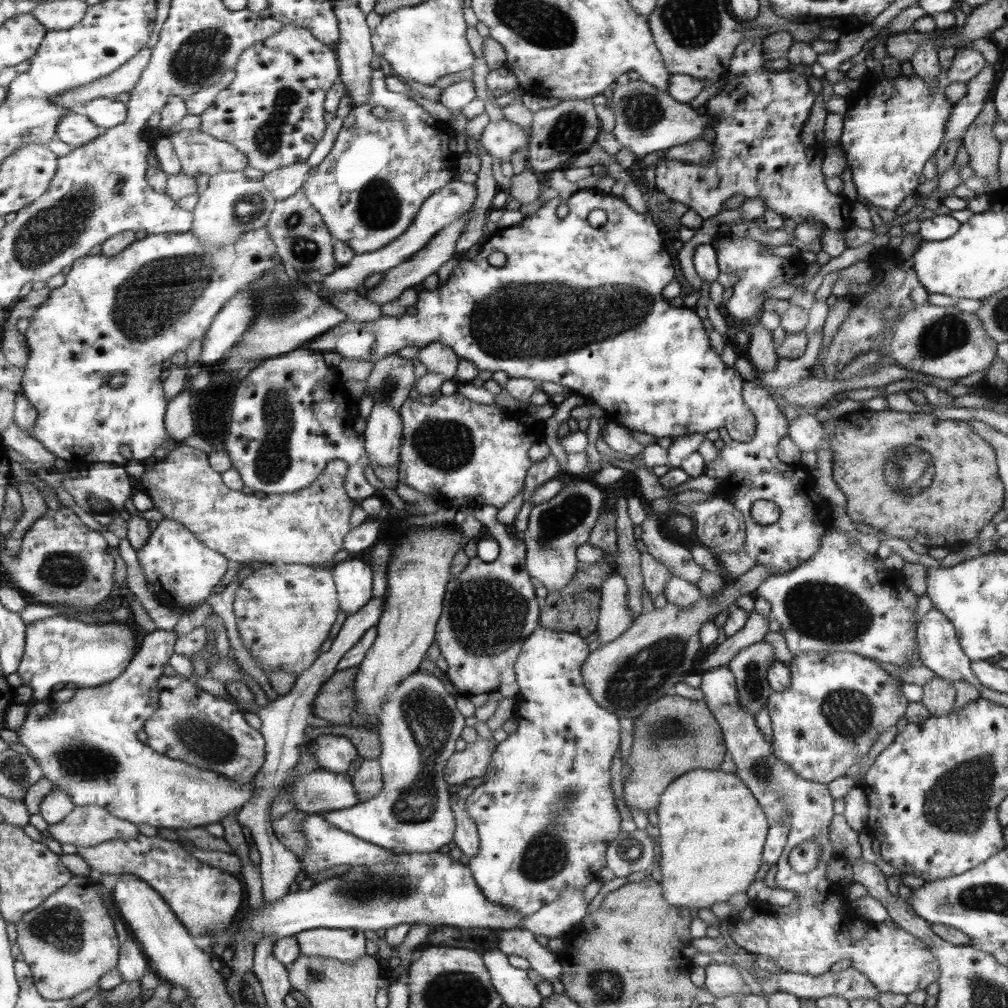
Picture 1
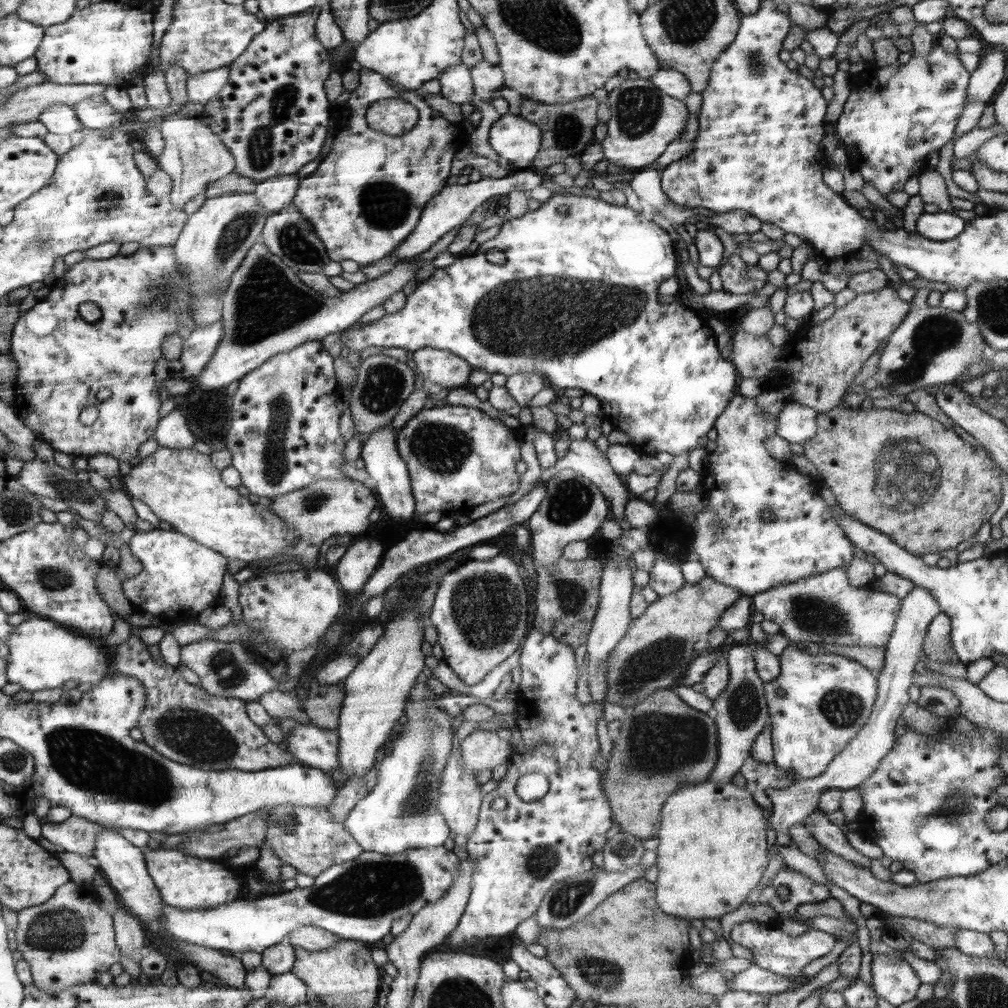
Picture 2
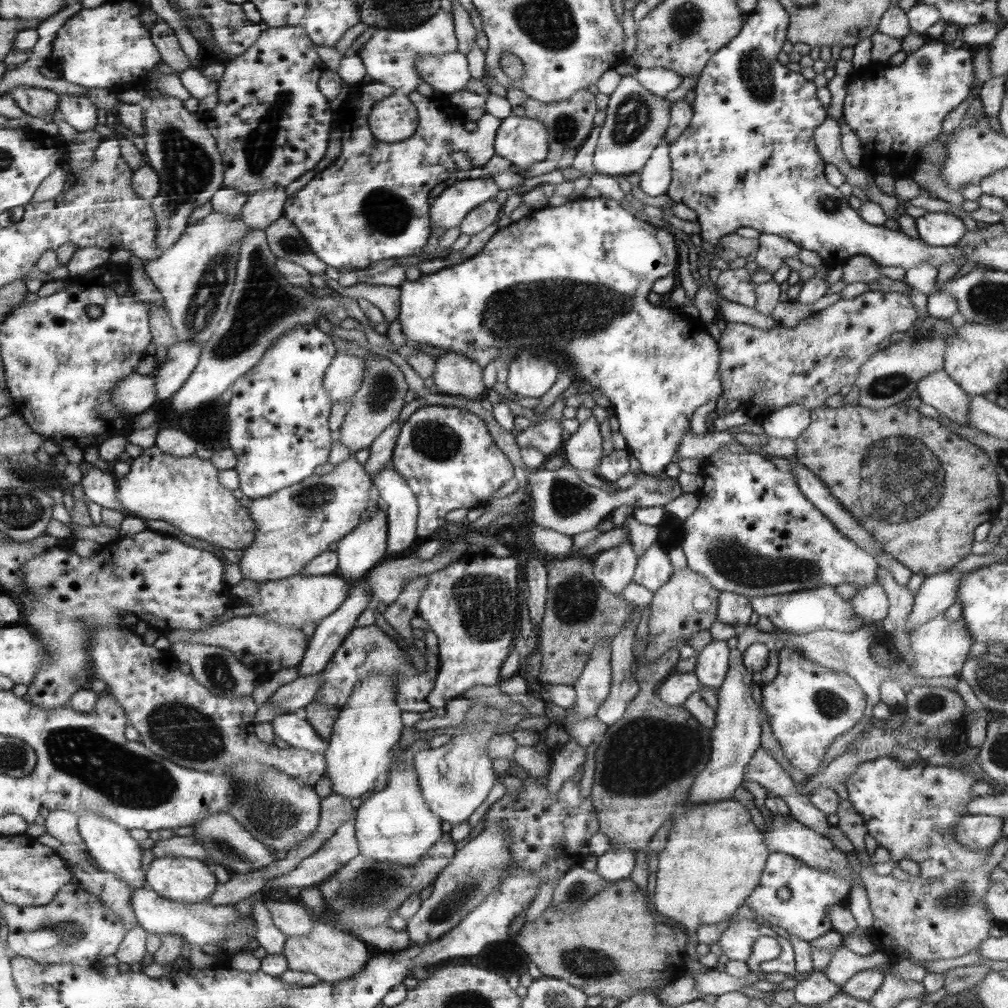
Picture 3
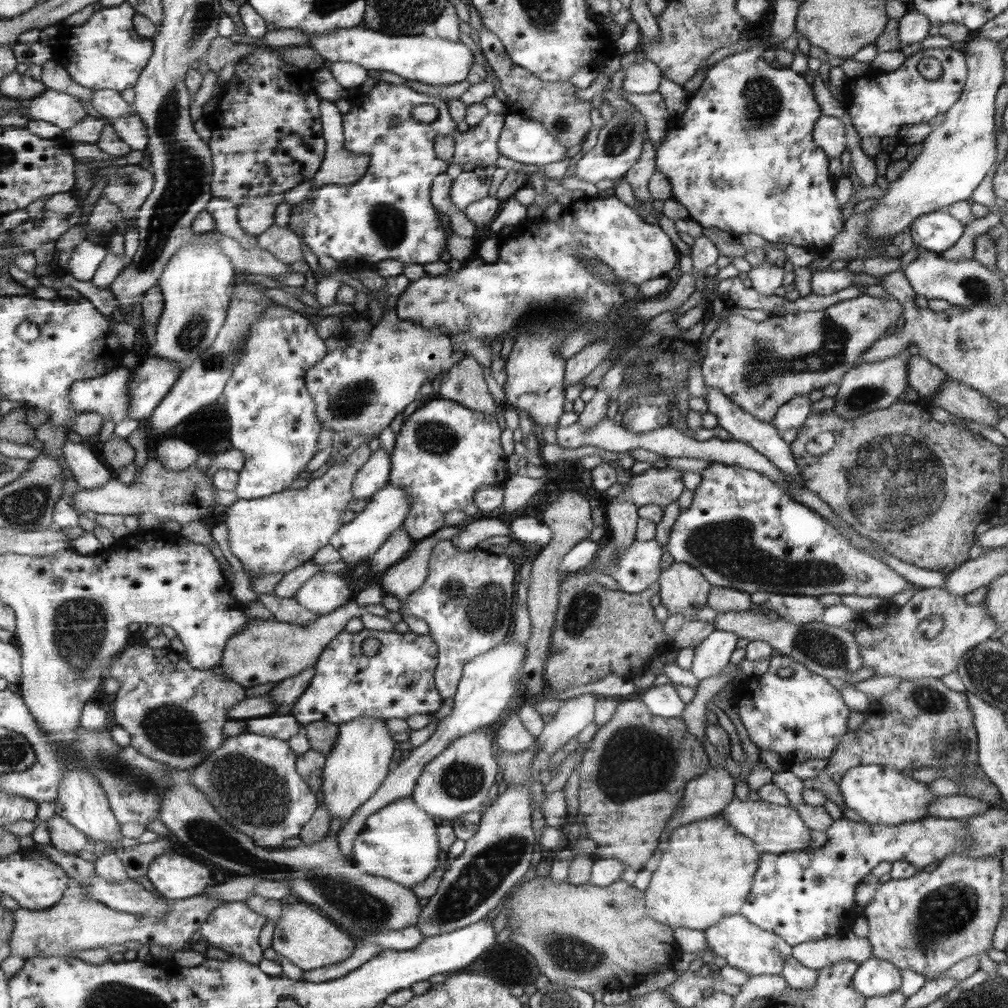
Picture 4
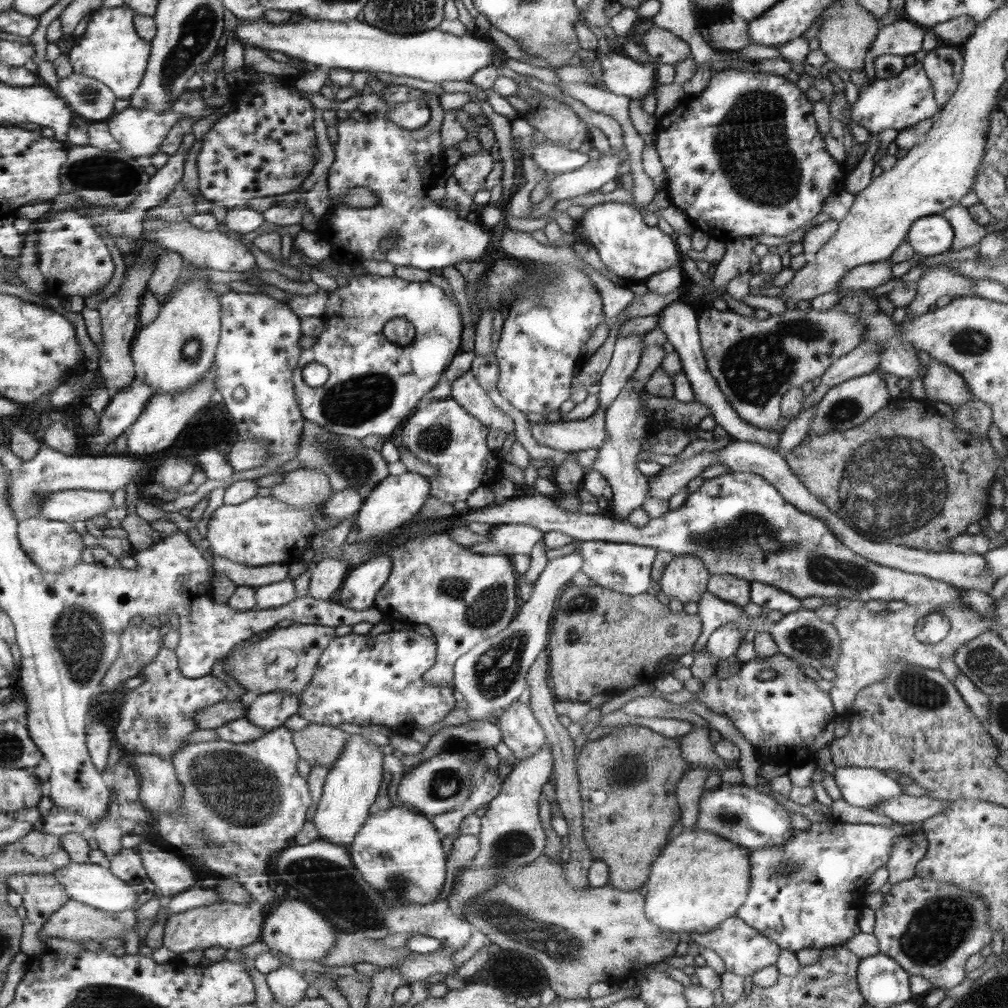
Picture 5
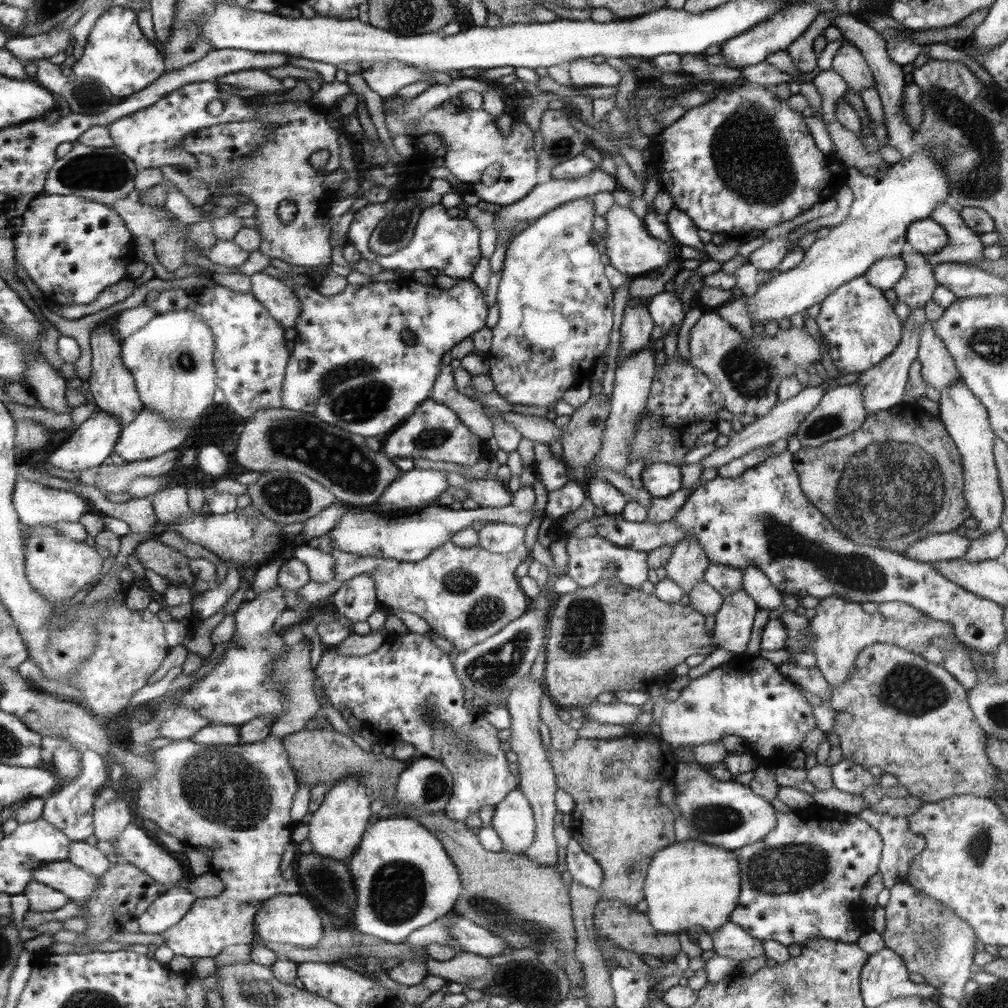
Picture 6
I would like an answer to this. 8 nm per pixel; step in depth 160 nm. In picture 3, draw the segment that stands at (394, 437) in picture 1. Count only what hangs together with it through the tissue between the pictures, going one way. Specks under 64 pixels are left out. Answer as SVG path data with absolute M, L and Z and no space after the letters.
M390 462L385 464L374 476L374 486L380 494L380 504L384 506L386 516L388 517L388 543L386 558L396 558L406 555L406 552L414 546L418 538L417 514L419 506L416 495L412 488L407 485L406 479L393 467Z

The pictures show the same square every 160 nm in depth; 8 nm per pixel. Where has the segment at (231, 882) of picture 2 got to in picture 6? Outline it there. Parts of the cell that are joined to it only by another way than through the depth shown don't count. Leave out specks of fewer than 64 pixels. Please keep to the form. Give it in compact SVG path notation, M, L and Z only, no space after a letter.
M130 823L118 834L118 839L110 844L120 859L131 862L164 888L174 886L184 878L184 868L180 866L180 862L142 828L134 826L134 823Z

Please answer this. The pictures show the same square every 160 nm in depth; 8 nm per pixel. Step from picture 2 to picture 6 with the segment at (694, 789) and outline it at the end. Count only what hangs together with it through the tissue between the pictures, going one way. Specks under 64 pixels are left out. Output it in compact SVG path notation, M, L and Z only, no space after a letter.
M700 840L674 842L658 851L645 878L645 912L655 929L678 935L696 929L712 934L730 921L742 891L742 872L735 851Z

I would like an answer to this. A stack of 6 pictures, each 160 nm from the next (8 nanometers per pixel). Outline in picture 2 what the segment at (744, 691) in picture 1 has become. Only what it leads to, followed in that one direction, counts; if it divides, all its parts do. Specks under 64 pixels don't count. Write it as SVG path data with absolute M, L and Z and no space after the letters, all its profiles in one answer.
M736 642L728 647L726 657L729 666L729 684L720 695L720 699L714 701L711 713L718 728L719 758L708 781L730 783L732 776L741 770L741 766L751 754L754 739L769 724L770 717L765 681L757 671L753 650Z

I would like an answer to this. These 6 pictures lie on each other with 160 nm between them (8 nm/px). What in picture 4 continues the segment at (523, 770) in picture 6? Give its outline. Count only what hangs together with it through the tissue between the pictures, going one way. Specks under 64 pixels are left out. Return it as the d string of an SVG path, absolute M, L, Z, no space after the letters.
M519 712L510 713L495 732L496 748L506 752L519 753L536 743L536 736L532 736L521 721Z

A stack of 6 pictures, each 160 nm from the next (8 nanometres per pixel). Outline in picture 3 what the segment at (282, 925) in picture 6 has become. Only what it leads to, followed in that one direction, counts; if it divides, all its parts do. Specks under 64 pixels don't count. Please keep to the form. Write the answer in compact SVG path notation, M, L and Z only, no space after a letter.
M313 917L312 930L306 936L287 936L283 955L287 958L288 969L298 972L311 972L322 982L341 982L359 974L370 959L368 946L362 939L350 932L338 930L329 921Z

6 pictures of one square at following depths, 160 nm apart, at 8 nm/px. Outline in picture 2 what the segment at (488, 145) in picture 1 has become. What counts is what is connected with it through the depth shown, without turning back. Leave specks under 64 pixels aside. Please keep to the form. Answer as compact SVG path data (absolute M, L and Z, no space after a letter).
M504 114L492 124L490 147L510 164L510 169L531 170L532 160L542 146L542 132L532 122L518 115Z

